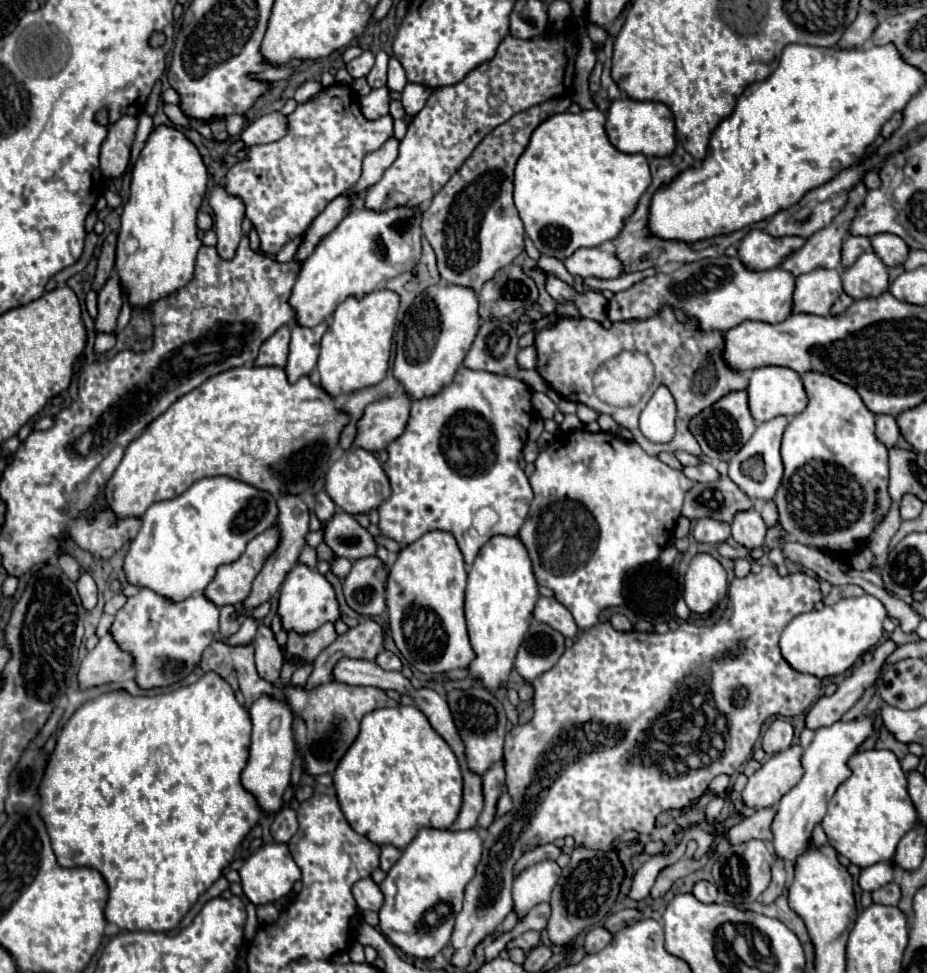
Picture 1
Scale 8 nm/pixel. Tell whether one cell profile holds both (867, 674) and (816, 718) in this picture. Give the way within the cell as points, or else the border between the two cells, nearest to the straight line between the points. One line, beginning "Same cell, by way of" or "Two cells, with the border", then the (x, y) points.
Same cell, by way of (840, 695)

